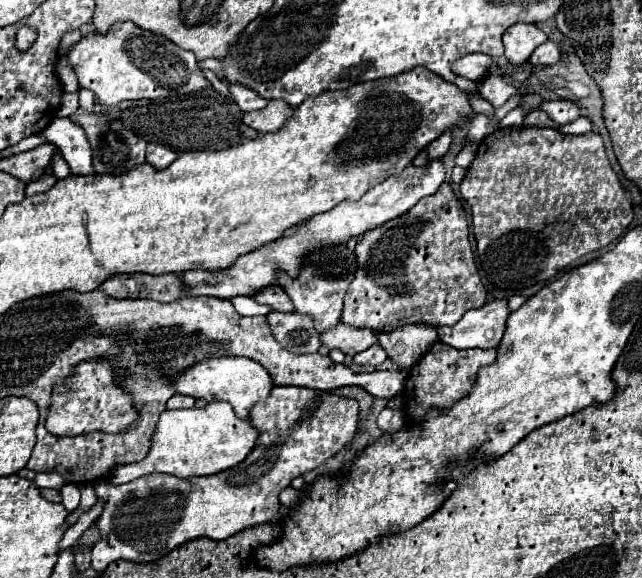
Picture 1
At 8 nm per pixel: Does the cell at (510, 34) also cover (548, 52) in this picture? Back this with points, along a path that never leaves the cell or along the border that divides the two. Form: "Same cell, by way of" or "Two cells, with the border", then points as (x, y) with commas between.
Two cells, with the border (527, 63), (532, 52), (540, 44), (544, 44), (544, 42), (549, 40)

